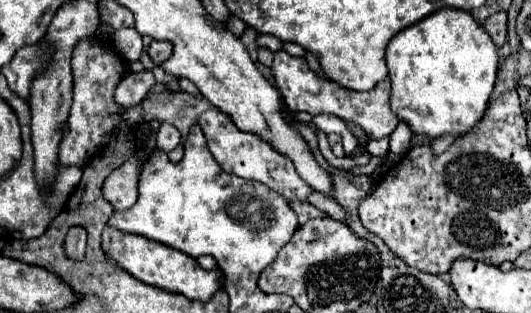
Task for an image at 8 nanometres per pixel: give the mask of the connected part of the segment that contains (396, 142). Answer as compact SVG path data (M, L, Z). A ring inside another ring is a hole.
M400 122L400 124L396 126L396 130L392 132L392 136L390 136L390 152L396 152L396 154L404 154L404 152L408 150L408 142L410 142L410 136L412 136L410 128L408 128L404 122Z

